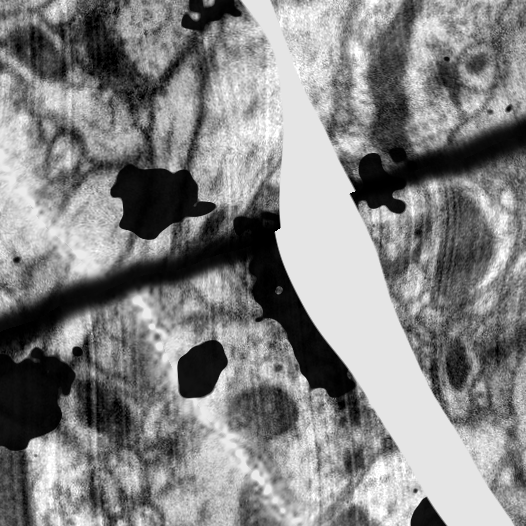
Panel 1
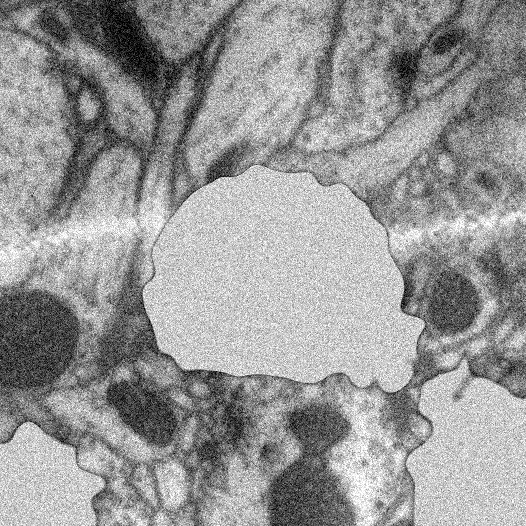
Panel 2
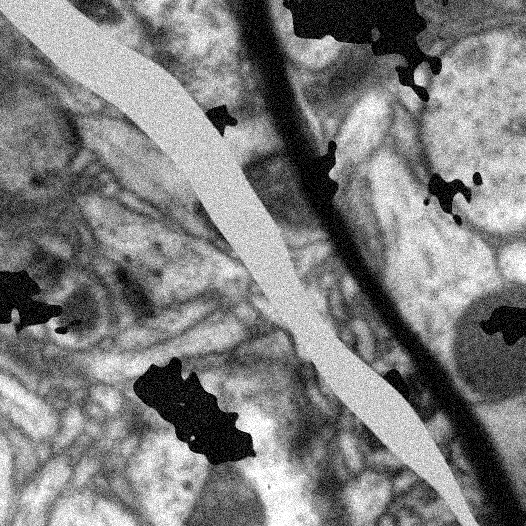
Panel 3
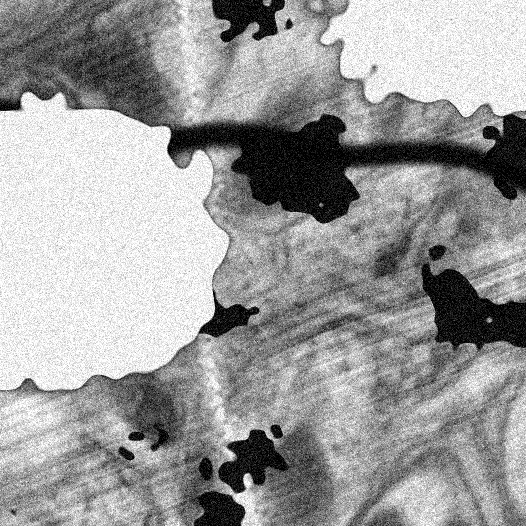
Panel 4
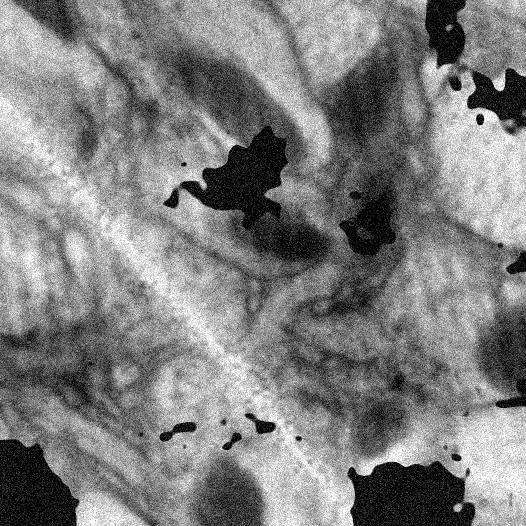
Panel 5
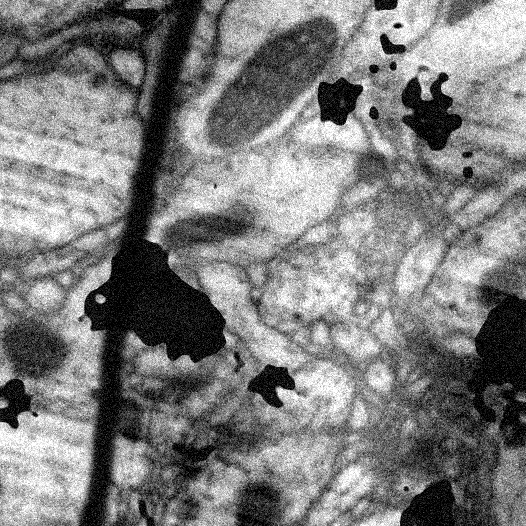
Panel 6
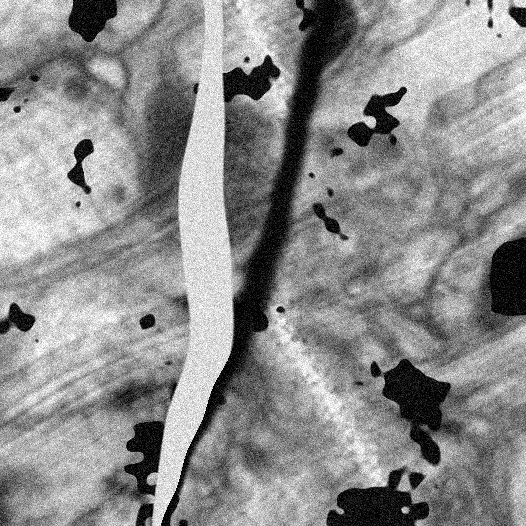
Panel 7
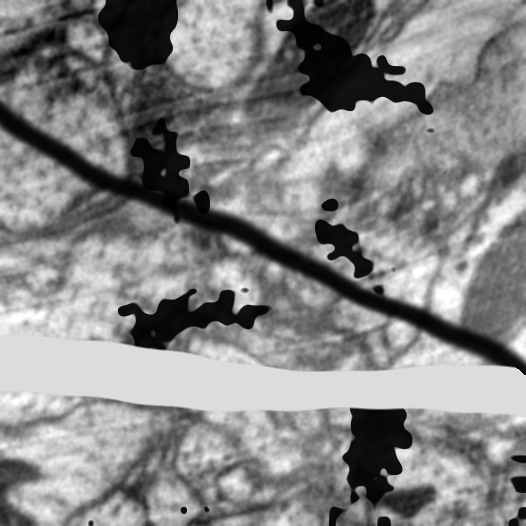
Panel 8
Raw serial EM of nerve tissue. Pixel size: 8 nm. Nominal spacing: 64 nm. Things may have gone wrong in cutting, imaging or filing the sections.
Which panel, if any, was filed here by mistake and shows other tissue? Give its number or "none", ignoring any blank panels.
none

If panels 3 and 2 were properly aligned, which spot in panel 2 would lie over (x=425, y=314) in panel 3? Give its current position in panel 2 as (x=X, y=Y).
(x=103, y=316)

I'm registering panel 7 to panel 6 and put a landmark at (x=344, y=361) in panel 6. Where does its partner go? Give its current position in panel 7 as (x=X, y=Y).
(x=329, y=341)

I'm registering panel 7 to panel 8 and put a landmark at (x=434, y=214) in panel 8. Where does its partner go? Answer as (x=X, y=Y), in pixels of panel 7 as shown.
(x=444, y=206)

